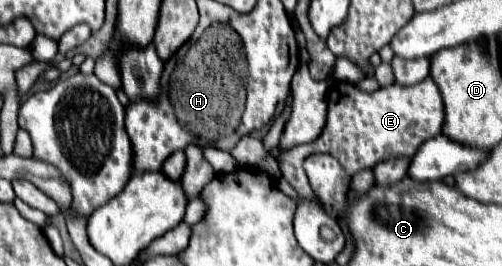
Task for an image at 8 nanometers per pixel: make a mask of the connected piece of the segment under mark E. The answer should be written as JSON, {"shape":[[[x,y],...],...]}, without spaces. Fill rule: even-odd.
{"shape":[[[428,76],[414,86],[390,84],[372,94],[358,90],[354,84],[338,82],[328,92],[328,122],[318,136],[318,140],[310,144],[300,144],[298,148],[290,148],[280,156],[282,178],[292,184],[300,196],[314,198],[314,192],[306,180],[306,172],[302,168],[306,156],[310,154],[330,154],[338,158],[348,176],[364,168],[374,168],[382,160],[398,158],[398,156],[414,156],[418,146],[442,132],[444,124],[444,104],[436,82]]]}

